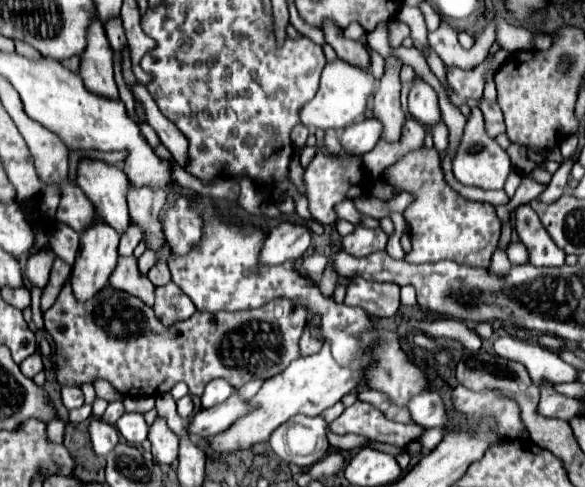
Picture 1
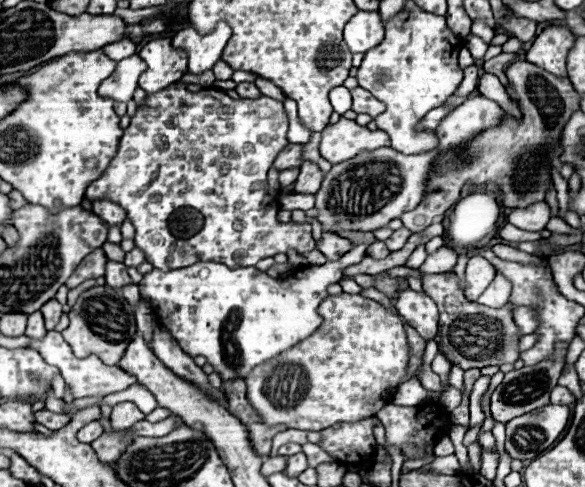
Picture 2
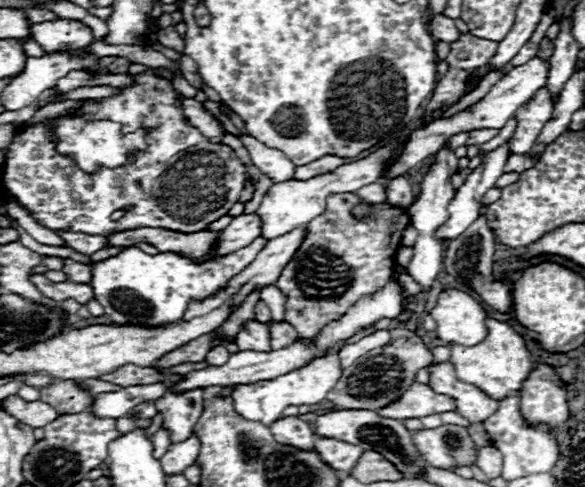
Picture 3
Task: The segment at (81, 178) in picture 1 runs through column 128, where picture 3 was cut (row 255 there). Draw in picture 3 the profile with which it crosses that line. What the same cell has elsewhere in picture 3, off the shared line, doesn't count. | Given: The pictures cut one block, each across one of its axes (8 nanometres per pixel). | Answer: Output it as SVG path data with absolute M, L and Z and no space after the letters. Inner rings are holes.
M256 212L236 216L232 224L220 232L216 244L216 256L226 256L238 248L248 246L254 238L260 236L260 232L262 232L262 220Z

